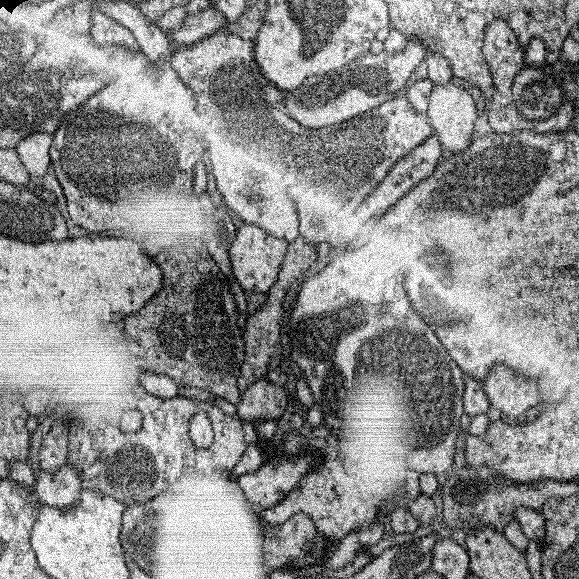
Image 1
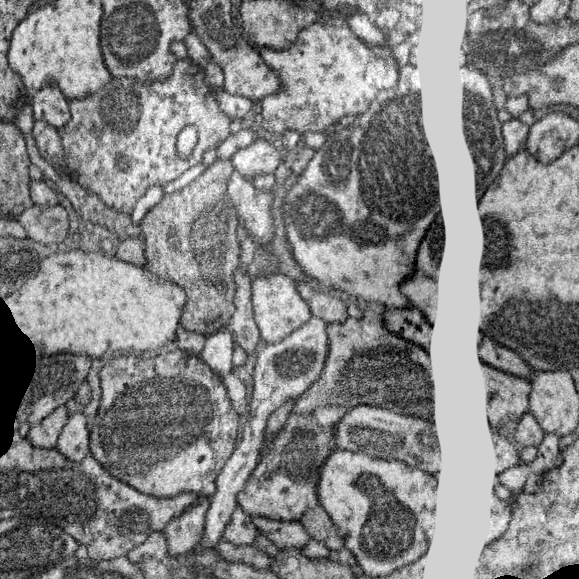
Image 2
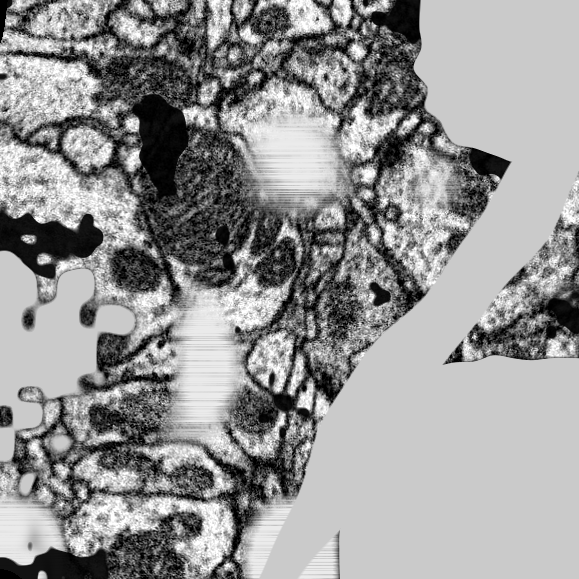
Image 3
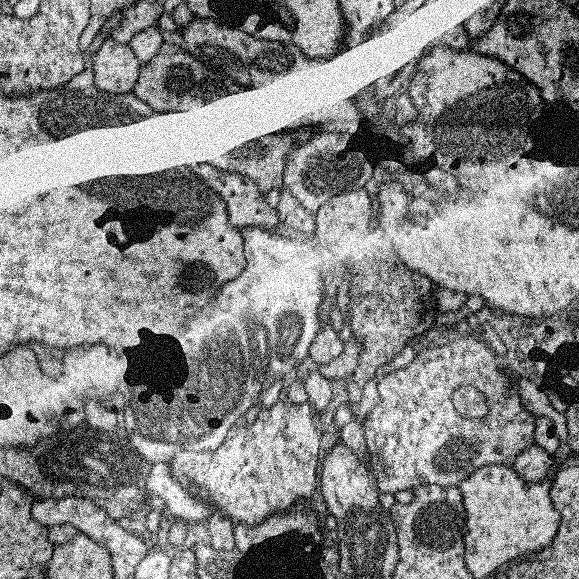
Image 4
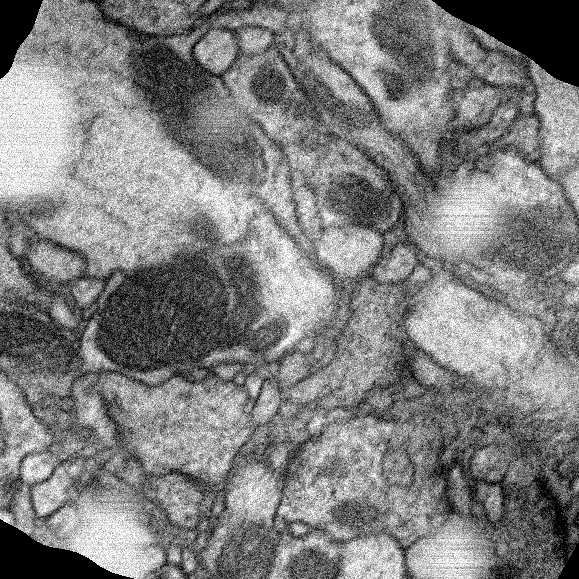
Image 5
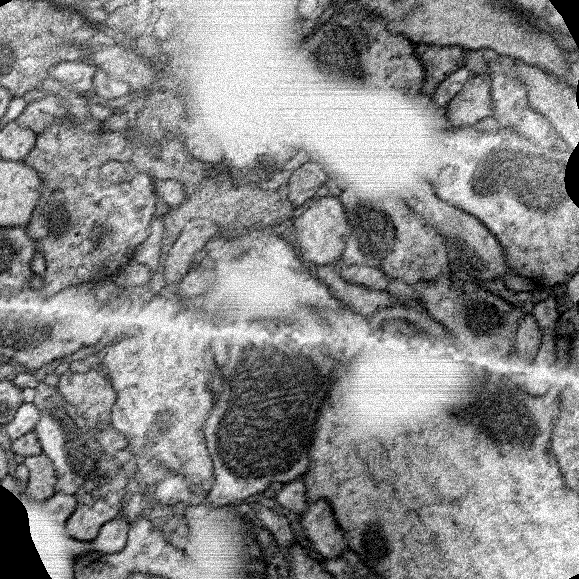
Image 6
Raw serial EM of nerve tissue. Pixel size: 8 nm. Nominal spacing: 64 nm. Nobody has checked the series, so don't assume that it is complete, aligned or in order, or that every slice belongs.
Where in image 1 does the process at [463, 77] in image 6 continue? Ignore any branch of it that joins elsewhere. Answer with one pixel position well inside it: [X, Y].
[171, 22]

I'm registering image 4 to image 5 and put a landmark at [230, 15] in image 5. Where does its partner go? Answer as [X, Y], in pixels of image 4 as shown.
[111, 33]

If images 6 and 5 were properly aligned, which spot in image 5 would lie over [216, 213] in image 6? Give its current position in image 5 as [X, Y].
[359, 354]

